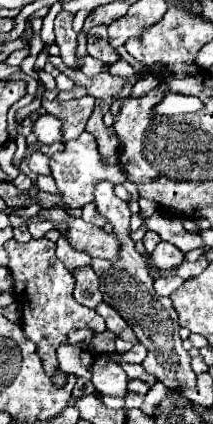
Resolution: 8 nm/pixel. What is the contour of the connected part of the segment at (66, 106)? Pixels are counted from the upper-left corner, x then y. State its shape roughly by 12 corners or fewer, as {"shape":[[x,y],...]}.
{"shape":[[94,97],[44,101],[62,119],[64,143],[84,131]]}

